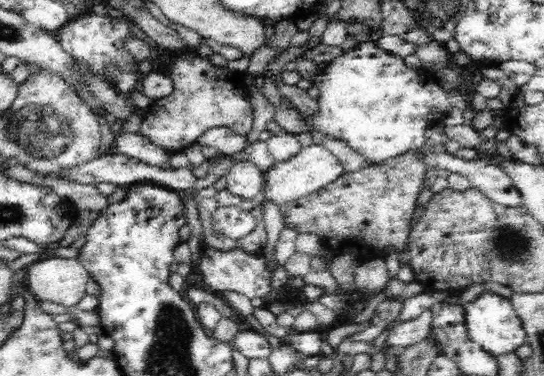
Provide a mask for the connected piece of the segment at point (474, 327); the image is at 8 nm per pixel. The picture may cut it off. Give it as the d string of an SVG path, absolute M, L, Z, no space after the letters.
M482 292L476 301L466 303L464 319L470 339L494 356L514 353L516 347L527 342L522 320L507 297L496 295L493 292Z

